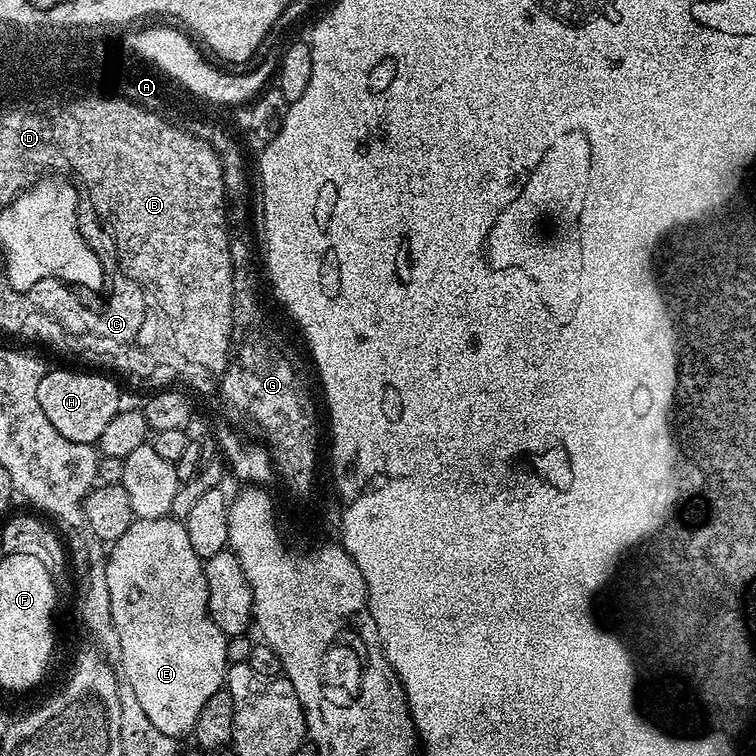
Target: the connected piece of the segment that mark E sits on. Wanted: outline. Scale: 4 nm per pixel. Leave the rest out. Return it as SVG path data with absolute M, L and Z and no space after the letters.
M171 515L153 520L133 519L132 525L111 545L107 553L106 585L109 587L110 610L112 611L113 624L117 628L119 641L121 642L121 654L118 667L124 671L123 679L128 682L134 695L138 698L139 705L146 712L150 722L166 736L181 738L195 729L198 722L198 714L202 714L202 706L210 702L215 692L221 691L226 680L226 673L230 667L226 658L226 646L228 637L222 630L218 630L216 623L208 616L208 591L206 590L206 578L204 577L204 565L198 554L194 554L194 546L190 546L190 534L186 534L186 526L183 520L173 519Z

